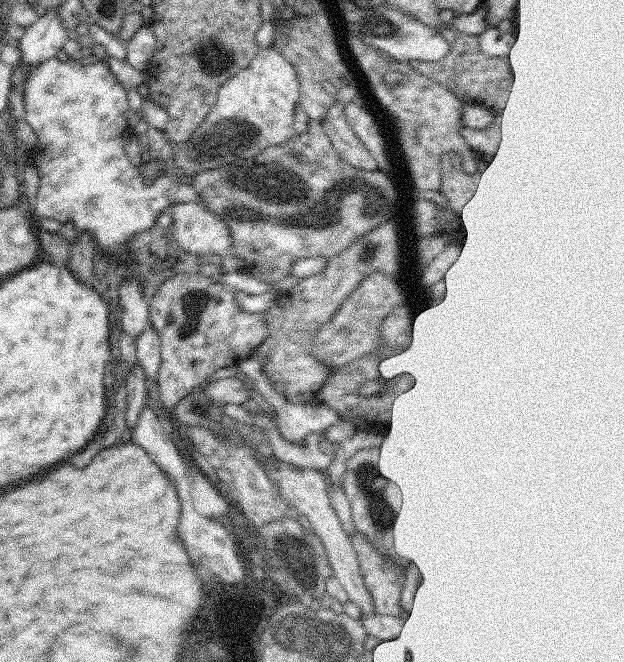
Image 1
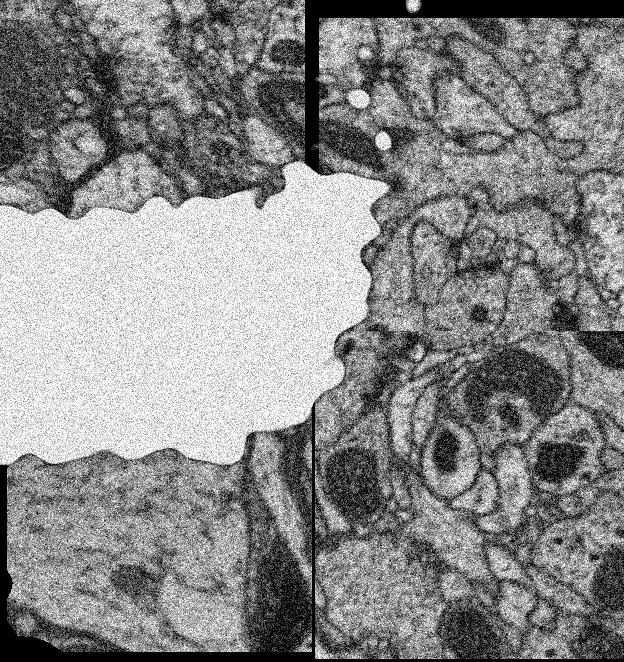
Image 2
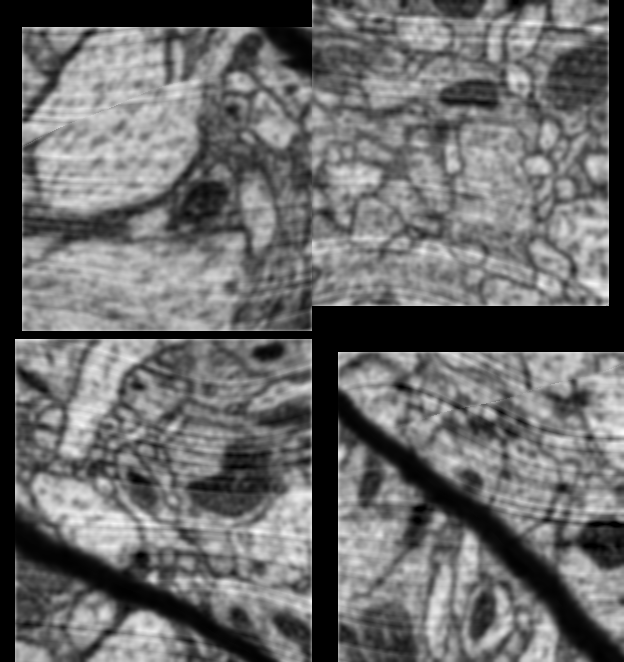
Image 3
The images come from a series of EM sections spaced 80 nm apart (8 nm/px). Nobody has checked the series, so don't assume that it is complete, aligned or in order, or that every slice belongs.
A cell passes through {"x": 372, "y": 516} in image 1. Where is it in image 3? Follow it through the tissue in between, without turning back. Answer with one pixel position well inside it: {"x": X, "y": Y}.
{"x": 489, "y": 622}

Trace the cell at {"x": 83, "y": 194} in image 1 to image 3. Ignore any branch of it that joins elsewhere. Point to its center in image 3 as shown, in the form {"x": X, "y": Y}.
{"x": 99, "y": 532}

